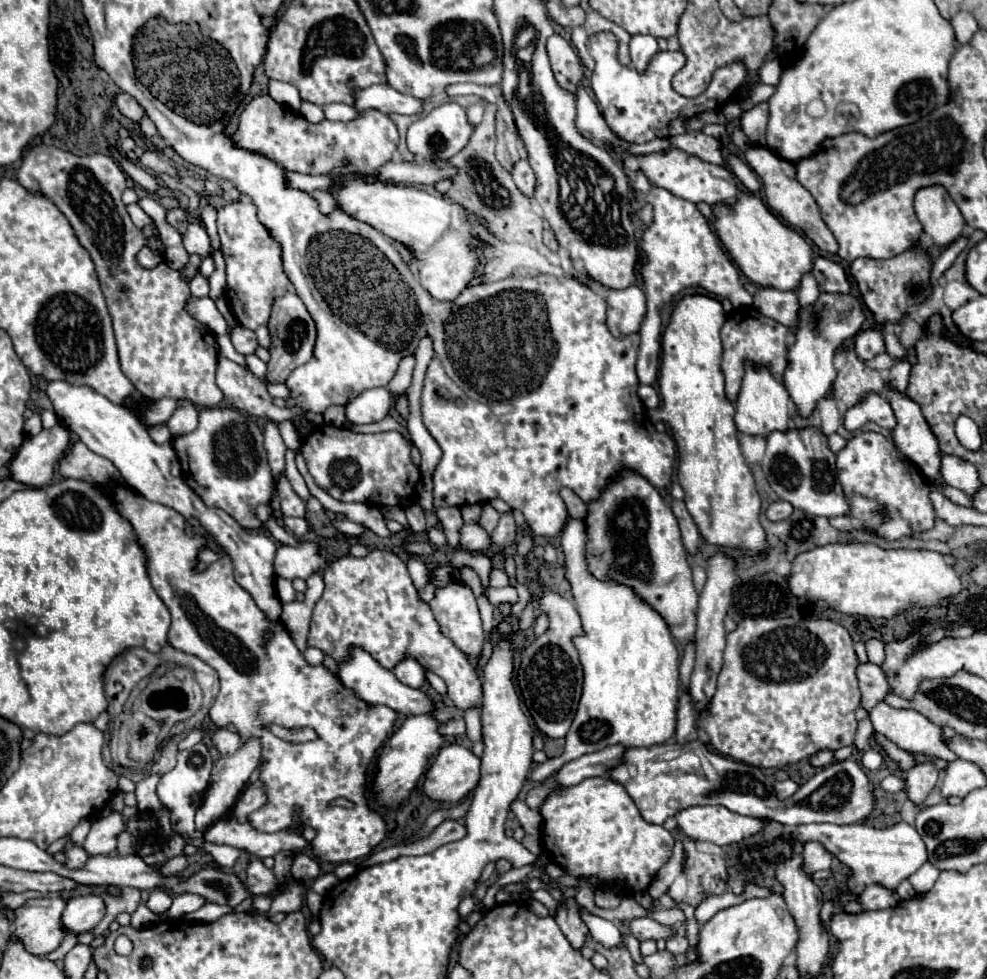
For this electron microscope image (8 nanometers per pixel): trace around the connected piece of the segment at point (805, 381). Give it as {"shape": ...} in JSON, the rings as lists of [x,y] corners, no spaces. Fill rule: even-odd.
{"shape":[[[822,292],[814,308],[800,310],[800,324],[796,328],[796,342],[788,348],[788,368],[784,372],[784,386],[796,404],[802,418],[808,418],[818,402],[826,398],[836,380],[836,370],[832,366],[834,350],[846,340],[852,338],[860,326],[864,324],[866,314],[862,302],[852,294],[826,294]],[[836,296],[838,296],[838,310],[836,310]]]}

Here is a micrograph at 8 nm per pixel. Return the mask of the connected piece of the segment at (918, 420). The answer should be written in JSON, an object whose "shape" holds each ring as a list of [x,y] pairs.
{"shape":[[[886,388],[884,390],[884,396],[888,398],[890,406],[894,408],[894,414],[896,414],[896,428],[892,432],[892,438],[894,442],[898,444],[898,448],[902,448],[902,452],[906,456],[910,456],[910,460],[914,460],[914,464],[920,468],[920,472],[934,484],[934,486],[944,486],[944,478],[940,474],[940,460],[942,460],[942,452],[940,452],[940,446],[938,446],[938,438],[934,436],[934,432],[930,430],[926,418],[922,416],[918,404],[914,404],[912,400],[906,398],[906,394],[900,394],[896,390],[890,390]]]}

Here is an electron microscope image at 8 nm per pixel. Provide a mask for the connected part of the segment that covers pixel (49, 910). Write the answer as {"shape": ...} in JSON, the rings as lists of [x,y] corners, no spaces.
{"shape":[[[60,896],[28,900],[24,906],[16,908],[14,936],[36,956],[50,954],[66,936],[66,928],[62,926],[64,908],[66,900]]]}

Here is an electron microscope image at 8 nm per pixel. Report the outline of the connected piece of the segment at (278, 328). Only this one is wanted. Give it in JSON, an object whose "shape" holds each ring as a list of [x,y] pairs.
{"shape":[[[288,292],[272,302],[268,330],[272,336],[272,344],[268,348],[270,362],[268,362],[266,382],[284,382],[294,368],[298,368],[310,360],[312,350],[314,350],[314,340],[316,340],[316,324],[312,320],[312,316],[308,314],[306,306],[302,304],[302,300],[294,292]]]}

